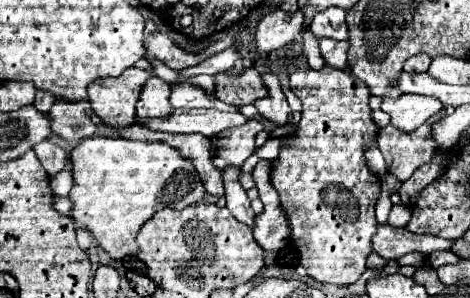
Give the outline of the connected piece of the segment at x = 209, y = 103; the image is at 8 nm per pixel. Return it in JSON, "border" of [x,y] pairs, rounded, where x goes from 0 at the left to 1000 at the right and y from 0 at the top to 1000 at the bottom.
{"border":[[[385,279],[364,292],[364,326],[360,326],[368,359],[462,359],[462,366],[491,366],[466,332],[445,332],[440,305],[428,299],[415,279]]]}

